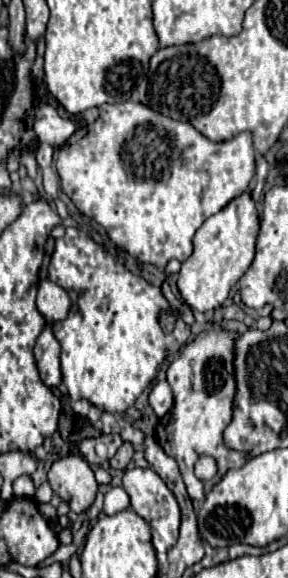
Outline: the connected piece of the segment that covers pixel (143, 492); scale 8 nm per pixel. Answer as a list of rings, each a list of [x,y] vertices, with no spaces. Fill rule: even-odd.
[[[152,468],[126,470],[126,474],[122,478],[122,488],[130,496],[132,510],[150,524],[150,528],[152,528],[152,544],[154,544],[158,562],[164,562],[166,560],[166,552],[178,540],[178,528],[180,528],[180,520],[182,520],[180,506],[178,506],[176,498],[172,496],[172,490],[164,484],[164,480]]]

